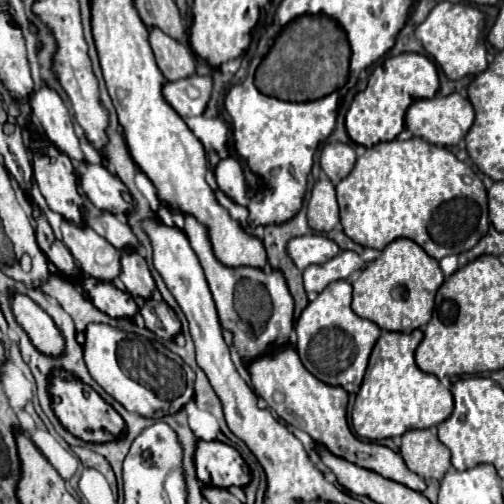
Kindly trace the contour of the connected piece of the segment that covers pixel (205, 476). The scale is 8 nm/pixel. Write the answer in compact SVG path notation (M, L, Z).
M198 441L194 463L198 479L206 487L246 487L252 481L240 453L220 441Z

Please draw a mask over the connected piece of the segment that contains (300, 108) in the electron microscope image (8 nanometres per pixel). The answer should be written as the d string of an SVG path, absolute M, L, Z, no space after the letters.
M252 62L249 65L249 74L246 81L242 85L232 87L226 93L224 99L224 107L232 119L232 135L234 135L234 147L236 153L246 161L246 165L250 167L250 171L254 175L258 175L264 185L268 187L266 197L260 201L262 205L262 213L252 213L250 217L250 227L266 227L270 223L286 223L286 219L292 219L298 209L302 207L302 197L307 187L307 178L310 169L312 169L312 157L314 151L318 149L318 145L332 133L336 124L337 109L340 103L340 95L337 91L316 99L316 101L306 101L306 103L286 103L268 95L262 95L254 84L255 71L250 69Z

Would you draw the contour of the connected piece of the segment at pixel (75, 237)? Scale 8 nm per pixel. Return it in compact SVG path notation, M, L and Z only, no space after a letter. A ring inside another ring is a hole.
M62 221L62 237L74 259L80 263L84 275L94 275L94 279L110 279L110 283L118 277L120 251L96 231Z

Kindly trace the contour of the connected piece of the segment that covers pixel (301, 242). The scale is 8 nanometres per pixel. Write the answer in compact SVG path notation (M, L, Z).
M302 235L302 237L294 237L288 245L288 255L294 261L294 265L304 271L308 265L320 265L330 261L334 255L340 253L340 247L324 237L324 235Z

